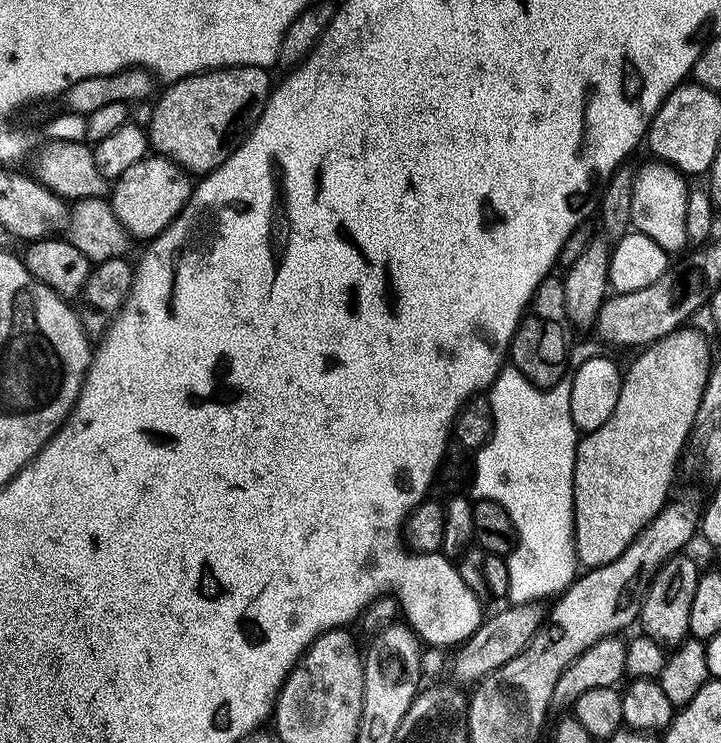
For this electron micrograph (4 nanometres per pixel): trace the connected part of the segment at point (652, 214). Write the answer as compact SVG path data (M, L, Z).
M651 162L636 173L634 182L634 203L632 211L632 226L641 232L669 254L680 252L689 247L690 241L686 232L686 198L690 191L690 184L681 173L670 164Z

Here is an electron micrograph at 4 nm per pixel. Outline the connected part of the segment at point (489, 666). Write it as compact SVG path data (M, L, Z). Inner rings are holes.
M513 603L507 607L501 612L494 613L489 620L488 617L481 619L472 637L455 649L456 661L454 659L451 661L450 673L452 672L453 678L451 677L451 679L457 685L475 685L494 670L506 666L506 662L510 662L510 658L514 658L532 641L532 635L538 631L542 623L542 612L539 612L536 609L538 607L531 603Z

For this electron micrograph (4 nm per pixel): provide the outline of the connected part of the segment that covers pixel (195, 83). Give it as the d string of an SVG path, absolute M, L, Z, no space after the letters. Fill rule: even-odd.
M240 66L238 68L214 68L210 72L197 72L181 80L171 81L164 93L151 105L152 117L146 123L149 145L159 155L179 164L189 174L207 174L222 166L226 158L241 144L244 137L260 120L268 96L273 90L269 69L258 66Z

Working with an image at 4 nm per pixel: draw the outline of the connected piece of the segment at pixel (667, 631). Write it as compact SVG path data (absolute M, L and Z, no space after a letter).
M677 554L664 561L652 574L640 602L638 628L643 635L657 640L665 646L681 644L689 635L690 606L693 605L694 592L698 587L701 569L696 569L688 554Z

